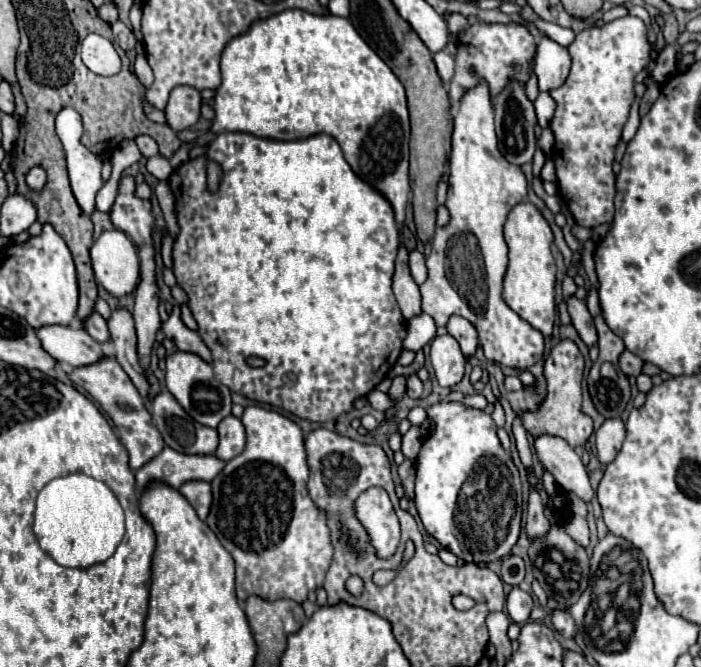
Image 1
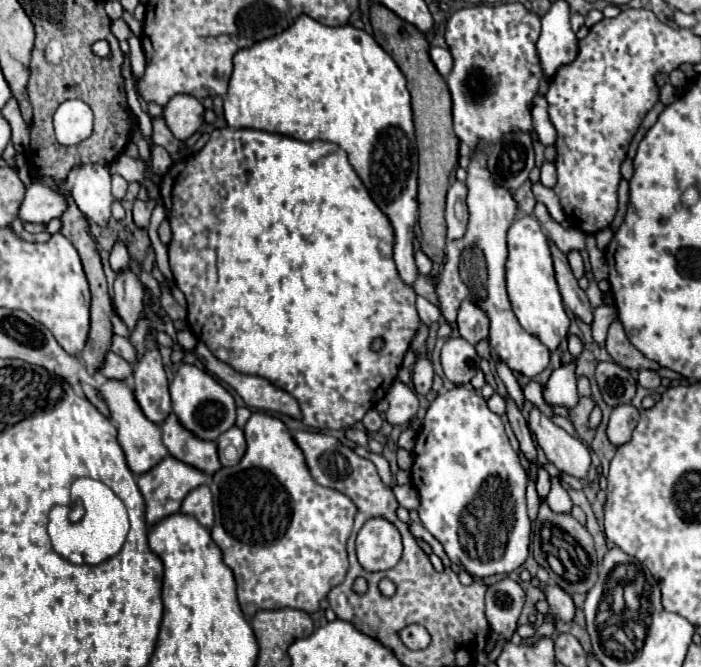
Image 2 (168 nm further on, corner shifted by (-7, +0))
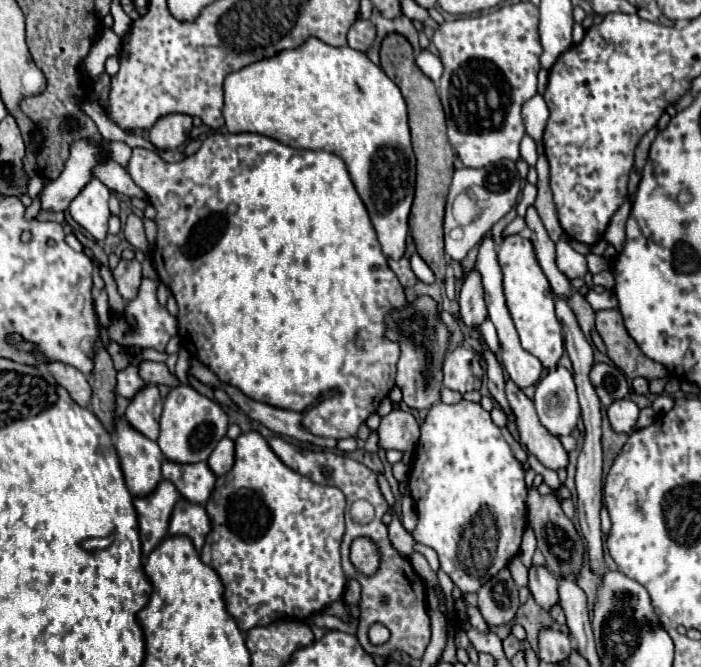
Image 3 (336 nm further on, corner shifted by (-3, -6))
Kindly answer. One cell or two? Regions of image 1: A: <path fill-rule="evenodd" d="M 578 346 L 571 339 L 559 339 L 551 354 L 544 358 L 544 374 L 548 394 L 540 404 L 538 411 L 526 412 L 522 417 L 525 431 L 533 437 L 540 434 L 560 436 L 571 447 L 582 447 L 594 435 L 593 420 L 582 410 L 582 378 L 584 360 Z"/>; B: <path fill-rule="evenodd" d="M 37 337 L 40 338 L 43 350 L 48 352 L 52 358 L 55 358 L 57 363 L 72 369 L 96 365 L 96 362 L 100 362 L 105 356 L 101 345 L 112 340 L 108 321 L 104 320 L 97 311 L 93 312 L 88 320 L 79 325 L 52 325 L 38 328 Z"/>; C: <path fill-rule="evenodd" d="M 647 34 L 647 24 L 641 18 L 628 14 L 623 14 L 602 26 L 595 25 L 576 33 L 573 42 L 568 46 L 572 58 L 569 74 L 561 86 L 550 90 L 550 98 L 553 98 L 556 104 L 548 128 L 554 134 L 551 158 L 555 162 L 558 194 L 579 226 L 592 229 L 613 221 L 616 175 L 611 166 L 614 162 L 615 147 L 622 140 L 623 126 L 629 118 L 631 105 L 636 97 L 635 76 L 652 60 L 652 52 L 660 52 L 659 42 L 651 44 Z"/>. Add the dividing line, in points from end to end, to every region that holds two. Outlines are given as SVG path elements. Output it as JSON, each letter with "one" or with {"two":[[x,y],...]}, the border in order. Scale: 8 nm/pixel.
{"A":"one","B":{"two":[[77,325],[82,327],[101,344]]},"C":"one"}

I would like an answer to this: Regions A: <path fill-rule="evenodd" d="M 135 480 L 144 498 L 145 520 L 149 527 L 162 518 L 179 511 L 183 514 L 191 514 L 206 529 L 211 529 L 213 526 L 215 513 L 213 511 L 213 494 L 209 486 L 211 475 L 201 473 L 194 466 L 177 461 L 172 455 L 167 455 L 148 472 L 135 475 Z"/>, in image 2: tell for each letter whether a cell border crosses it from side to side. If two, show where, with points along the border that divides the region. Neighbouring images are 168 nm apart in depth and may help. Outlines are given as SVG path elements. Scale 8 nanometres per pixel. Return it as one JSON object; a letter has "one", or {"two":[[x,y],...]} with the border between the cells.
{"A":{"two":[[208,483],[201,483],[194,487],[180,502],[179,510]]}}

